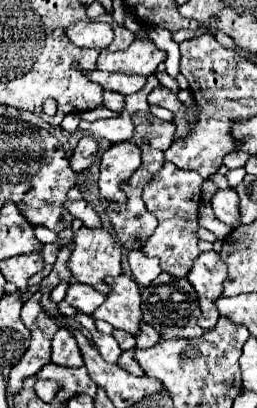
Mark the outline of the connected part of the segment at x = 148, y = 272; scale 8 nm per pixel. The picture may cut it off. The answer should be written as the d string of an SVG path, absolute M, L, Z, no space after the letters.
M131 251L129 253L129 267L131 267L135 283L139 283L143 287L151 285L153 279L157 279L157 275L161 273L159 259L157 257L147 257L141 251Z

